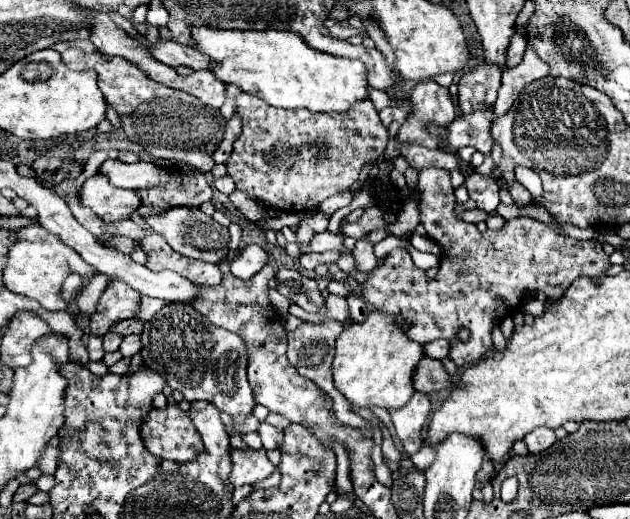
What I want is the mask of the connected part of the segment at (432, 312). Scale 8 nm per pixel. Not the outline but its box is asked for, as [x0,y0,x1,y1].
[361,170,611,366]

